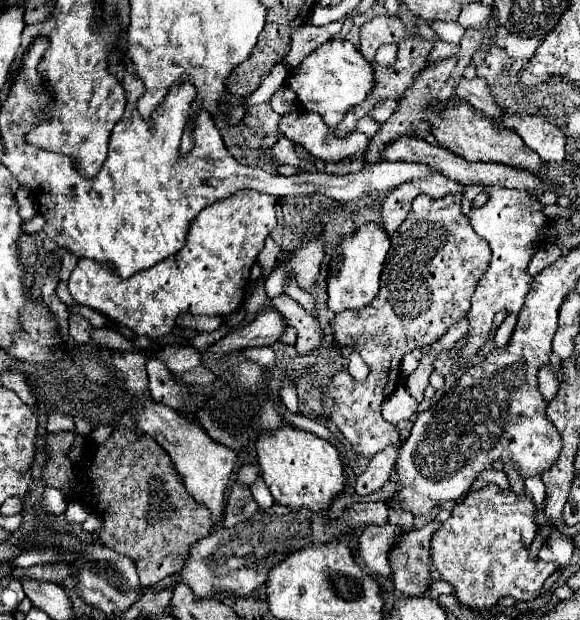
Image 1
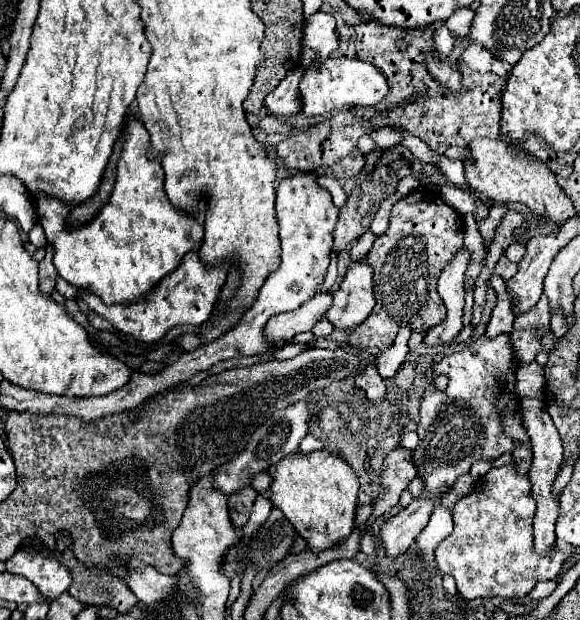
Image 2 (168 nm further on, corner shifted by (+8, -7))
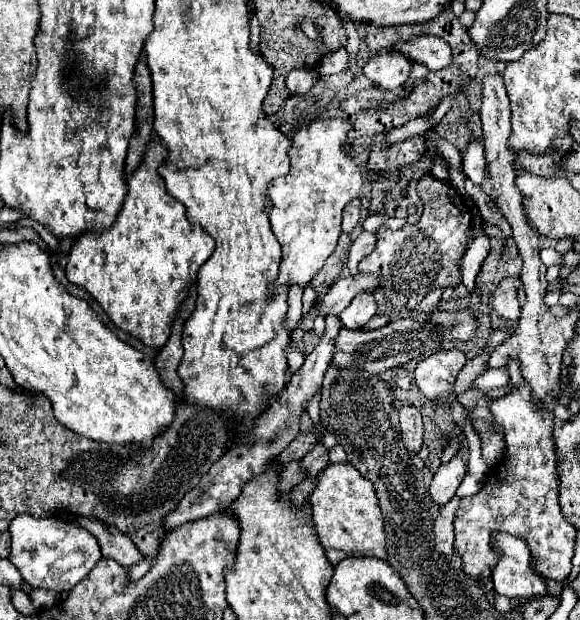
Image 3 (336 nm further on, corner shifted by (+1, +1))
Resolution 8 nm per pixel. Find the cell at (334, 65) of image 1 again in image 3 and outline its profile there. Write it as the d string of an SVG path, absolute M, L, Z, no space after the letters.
M400 52L378 54L364 66L364 74L384 90L396 90L402 86L412 70L412 60Z

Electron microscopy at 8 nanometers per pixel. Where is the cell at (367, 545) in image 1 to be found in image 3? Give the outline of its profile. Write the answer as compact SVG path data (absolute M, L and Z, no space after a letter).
M454 456L450 462L440 464L430 484L430 496L434 498L434 502L438 506L448 502L448 498L456 494L456 488L460 486L464 476L466 476L466 460L462 456Z

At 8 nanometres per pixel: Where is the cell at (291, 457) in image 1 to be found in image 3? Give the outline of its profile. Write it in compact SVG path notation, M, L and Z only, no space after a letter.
M328 464L328 468L318 476L318 484L308 502L318 538L332 566L348 556L376 556L380 560L388 558L384 518L378 506L376 490L372 482L362 478L352 464Z

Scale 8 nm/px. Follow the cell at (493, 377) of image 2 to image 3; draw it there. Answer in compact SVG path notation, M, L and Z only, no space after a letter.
M438 350L416 366L414 380L422 394L436 402L444 396L444 392L448 392L454 386L454 380L464 364L466 356L462 350Z

